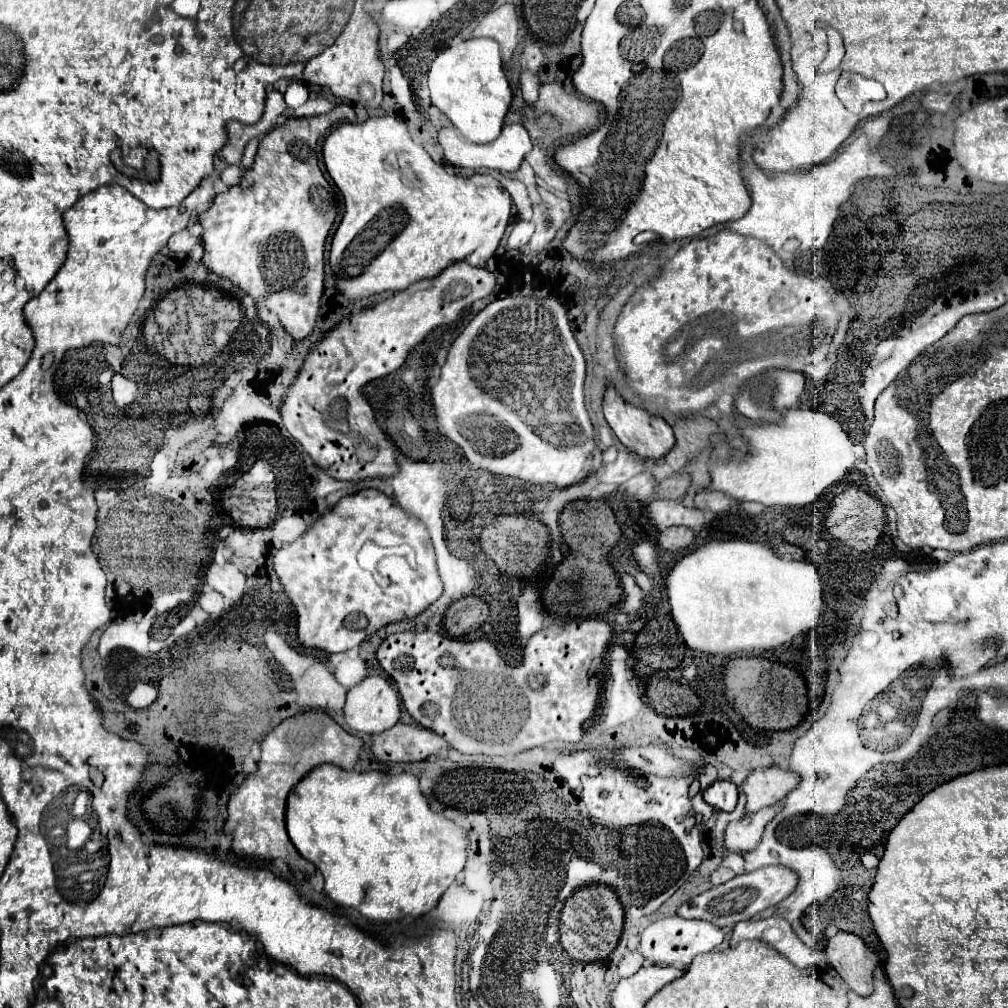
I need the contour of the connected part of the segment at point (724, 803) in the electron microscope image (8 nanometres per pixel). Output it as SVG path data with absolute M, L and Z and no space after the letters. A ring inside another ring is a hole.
M715 781L703 791L703 799L719 811L733 811L737 805L737 787L733 781Z

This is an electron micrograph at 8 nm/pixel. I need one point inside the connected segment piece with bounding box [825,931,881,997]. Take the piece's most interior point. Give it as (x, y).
(849, 956)

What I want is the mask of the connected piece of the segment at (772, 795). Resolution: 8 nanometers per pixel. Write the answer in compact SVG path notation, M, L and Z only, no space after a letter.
M777 765L755 769L743 783L747 795L747 813L755 813L767 805L781 801L799 783L799 775Z

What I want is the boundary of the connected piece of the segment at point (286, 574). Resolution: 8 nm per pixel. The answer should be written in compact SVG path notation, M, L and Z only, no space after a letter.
M365 489L341 499L329 513L319 517L301 539L285 545L275 555L275 571L281 577L287 597L295 605L301 645L343 653L357 647L385 623L413 617L431 605L441 595L443 585L435 567L429 531L417 517L405 513L381 491Z

